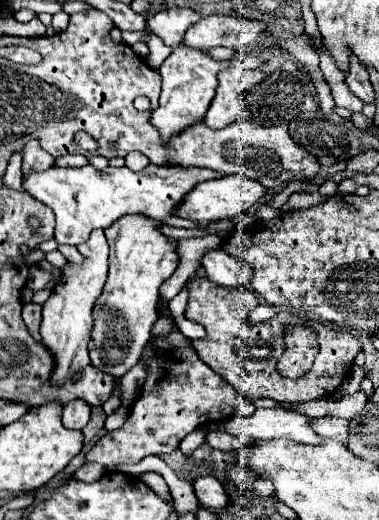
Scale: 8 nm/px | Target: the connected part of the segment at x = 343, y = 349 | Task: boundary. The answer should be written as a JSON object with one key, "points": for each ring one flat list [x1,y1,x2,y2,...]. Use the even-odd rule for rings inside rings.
{"points":[[194,276,186,282,188,304,184,318,198,322,206,328,206,336,192,340,192,348,198,352,198,358,206,362,218,376,230,382,244,396,270,398,276,402,308,402,336,392,338,384,350,374,356,354,362,352,362,344,350,332,342,330,322,330,320,352,316,356,310,372,298,380,284,378,276,372,276,362,284,352,284,328,296,324,296,316,288,310,278,312,274,318,260,326,248,324,248,312,260,304,260,298,254,290,240,288,238,292,226,292,226,288,214,288,206,276],[236,348,236,350,234,350]]}

